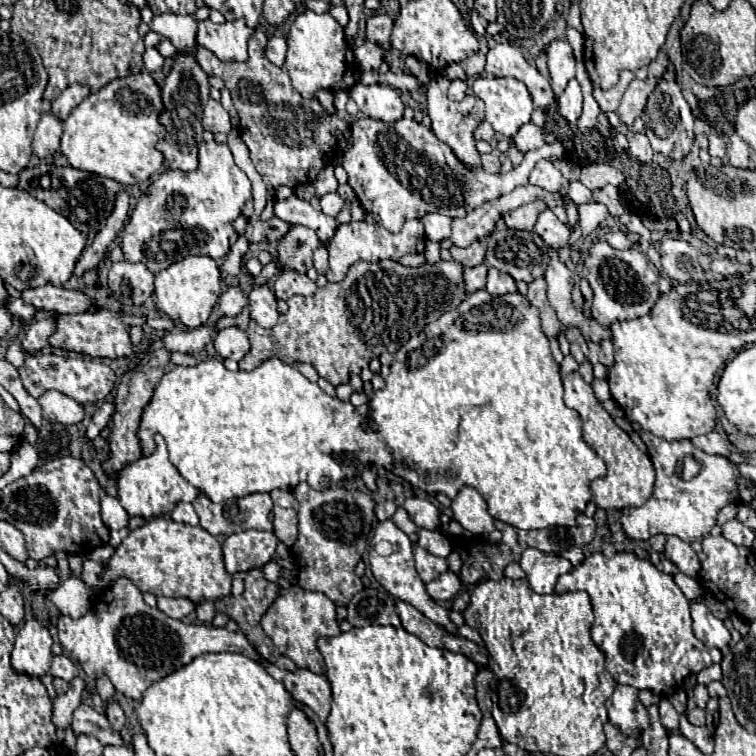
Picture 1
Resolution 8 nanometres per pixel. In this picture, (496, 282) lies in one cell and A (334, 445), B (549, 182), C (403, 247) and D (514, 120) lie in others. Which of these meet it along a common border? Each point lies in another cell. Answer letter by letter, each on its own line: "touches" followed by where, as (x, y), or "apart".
A: touches (498, 295)
B: apart
C: apart
D: apart

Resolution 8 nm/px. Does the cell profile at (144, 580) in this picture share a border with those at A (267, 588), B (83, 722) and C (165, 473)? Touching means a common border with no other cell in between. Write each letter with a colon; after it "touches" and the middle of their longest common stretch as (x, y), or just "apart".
A: touches (222, 597)
B: apart
C: touches (157, 516)

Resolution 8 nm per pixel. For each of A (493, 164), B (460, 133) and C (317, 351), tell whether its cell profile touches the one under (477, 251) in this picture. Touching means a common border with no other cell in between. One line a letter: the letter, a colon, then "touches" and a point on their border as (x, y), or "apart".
A: apart
B: apart
C: touches (458, 262)

